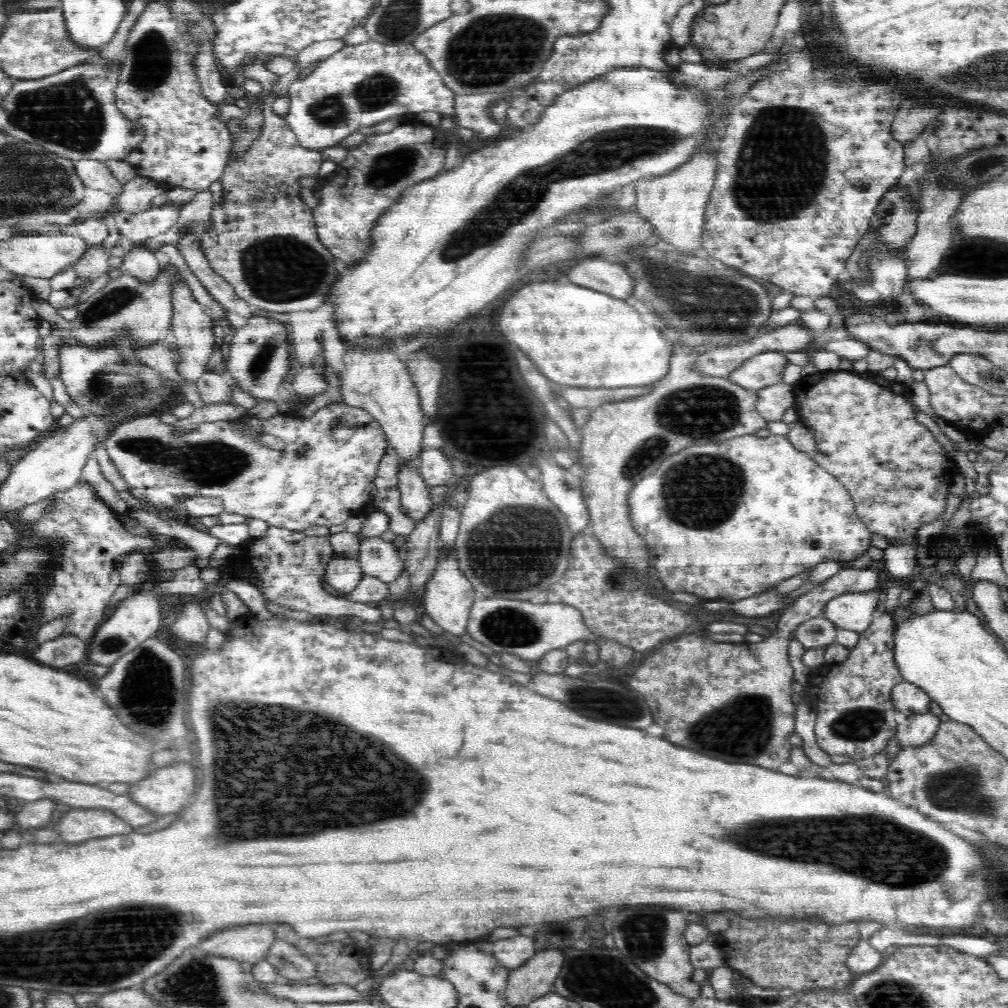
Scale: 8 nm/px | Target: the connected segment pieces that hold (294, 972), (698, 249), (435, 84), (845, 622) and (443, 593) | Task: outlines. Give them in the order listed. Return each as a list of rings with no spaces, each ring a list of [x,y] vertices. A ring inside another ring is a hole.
[[[275,940],[265,954],[265,959],[276,967],[279,976],[286,976],[290,981],[316,976],[315,964],[299,948],[282,940]]]
[[[710,142],[700,146],[692,158],[672,170],[670,174],[642,179],[636,183],[636,210],[646,221],[654,225],[653,239],[672,243],[678,253],[702,254],[701,234],[704,226],[705,206],[715,182],[717,170],[716,152],[708,154]]]
[[[370,39],[368,42],[344,47],[316,64],[296,82],[290,84],[290,108],[283,119],[296,135],[300,147],[308,151],[322,153],[326,148],[334,147],[346,136],[360,128],[374,126],[378,122],[406,114],[434,111],[439,115],[454,116],[456,93],[444,84],[440,74],[431,62],[410,43],[388,43]]]
[[[852,591],[832,598],[824,607],[822,615],[837,628],[862,633],[873,620],[873,614],[882,602],[884,591]]]
[[[455,554],[452,556],[441,555],[438,558],[438,566],[436,566],[432,578],[426,582],[422,601],[426,613],[434,623],[448,634],[457,637],[465,634],[470,618],[470,607],[477,597],[478,594],[476,594],[472,583],[460,572]]]

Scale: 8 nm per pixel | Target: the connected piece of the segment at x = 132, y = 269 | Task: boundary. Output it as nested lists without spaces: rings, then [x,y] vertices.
[[[135,245],[130,248],[123,256],[123,264],[120,266],[122,273],[130,275],[140,282],[156,281],[161,267],[154,254],[155,251],[146,248],[145,245]]]

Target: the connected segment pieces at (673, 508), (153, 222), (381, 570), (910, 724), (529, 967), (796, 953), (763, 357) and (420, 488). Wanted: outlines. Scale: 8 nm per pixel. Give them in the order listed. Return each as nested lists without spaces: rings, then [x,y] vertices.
[[[771,434],[768,437],[758,435],[744,435],[729,438],[722,442],[696,443],[680,452],[669,456],[660,463],[660,466],[651,474],[636,481],[627,492],[627,508],[629,522],[635,532],[642,536],[650,554],[650,564],[656,570],[658,580],[664,584],[670,592],[688,592],[704,600],[742,600],[756,596],[760,592],[770,592],[774,586],[786,578],[792,578],[796,574],[804,573],[808,568],[814,568],[816,564],[824,560],[840,560],[849,562],[860,558],[863,552],[870,548],[872,533],[856,514],[855,504],[849,492],[843,484],[827,470],[824,470],[809,454],[798,450],[788,437]]]
[[[172,202],[163,206],[152,206],[140,214],[119,212],[114,214],[114,228],[121,234],[121,238],[138,244],[168,231],[178,222],[178,215],[179,212]]]
[[[380,536],[362,538],[358,556],[363,574],[374,576],[386,584],[394,582],[405,568],[401,550]]]
[[[931,711],[907,716],[904,723],[897,724],[895,738],[899,745],[925,745],[934,735],[942,721]]]
[[[558,948],[536,952],[522,966],[510,970],[505,999],[514,1007],[531,1003],[553,990],[564,966],[564,954]]]
[[[730,918],[730,928],[720,936],[726,966],[754,984],[780,990],[844,990],[854,972],[846,966],[848,955],[860,942],[858,926],[776,926],[776,922],[748,922]]]
[[[764,351],[750,357],[727,378],[742,388],[758,391],[782,382],[781,375],[788,363],[784,351]]]
[[[408,461],[400,465],[398,473],[401,509],[406,516],[419,523],[433,507],[430,488],[422,478],[418,464]]]

